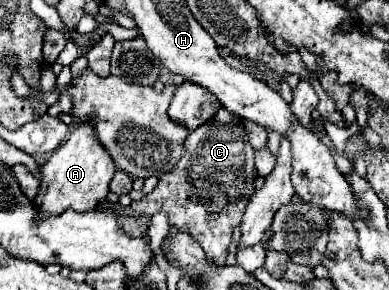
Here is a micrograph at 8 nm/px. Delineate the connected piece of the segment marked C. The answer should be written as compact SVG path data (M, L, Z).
M220 108L208 122L188 134L174 170L160 176L156 188L142 200L132 202L130 208L144 216L166 212L170 226L190 234L202 246L210 264L224 266L234 228L240 226L246 204L254 194L254 180L254 148L248 142L242 118Z

